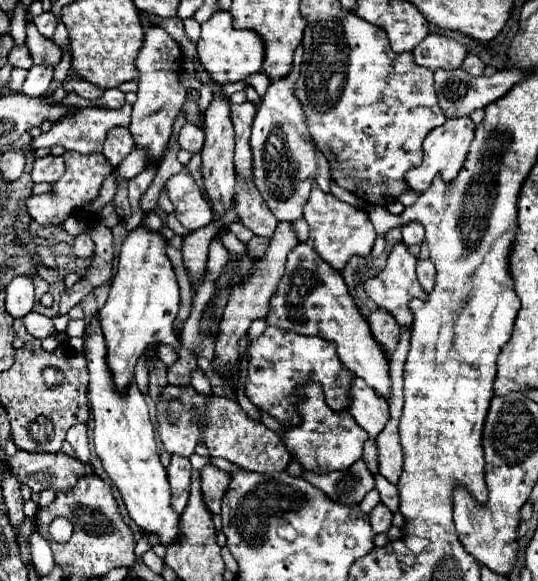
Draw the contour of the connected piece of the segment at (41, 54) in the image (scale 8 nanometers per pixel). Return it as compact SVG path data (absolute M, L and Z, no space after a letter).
M32 23L26 25L26 33L28 33L28 49L30 55L34 59L36 65L48 65L48 67L56 67L62 59L62 51L54 45L54 41L40 37L40 33L36 33L36 27Z

